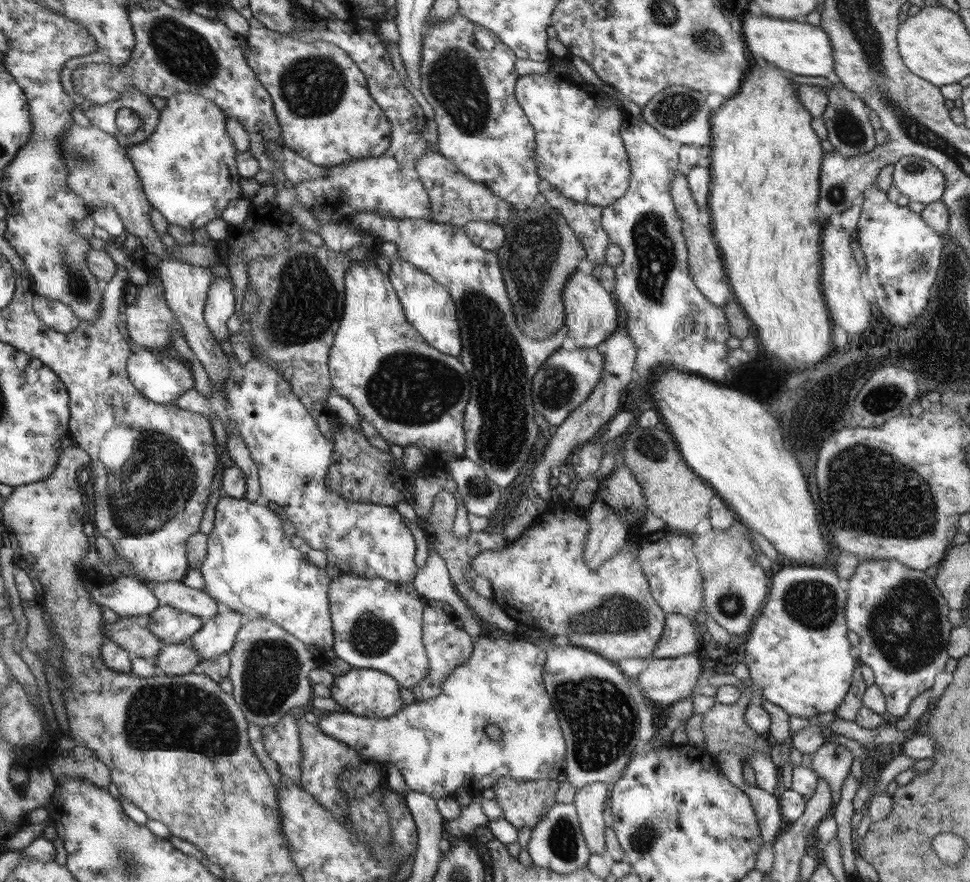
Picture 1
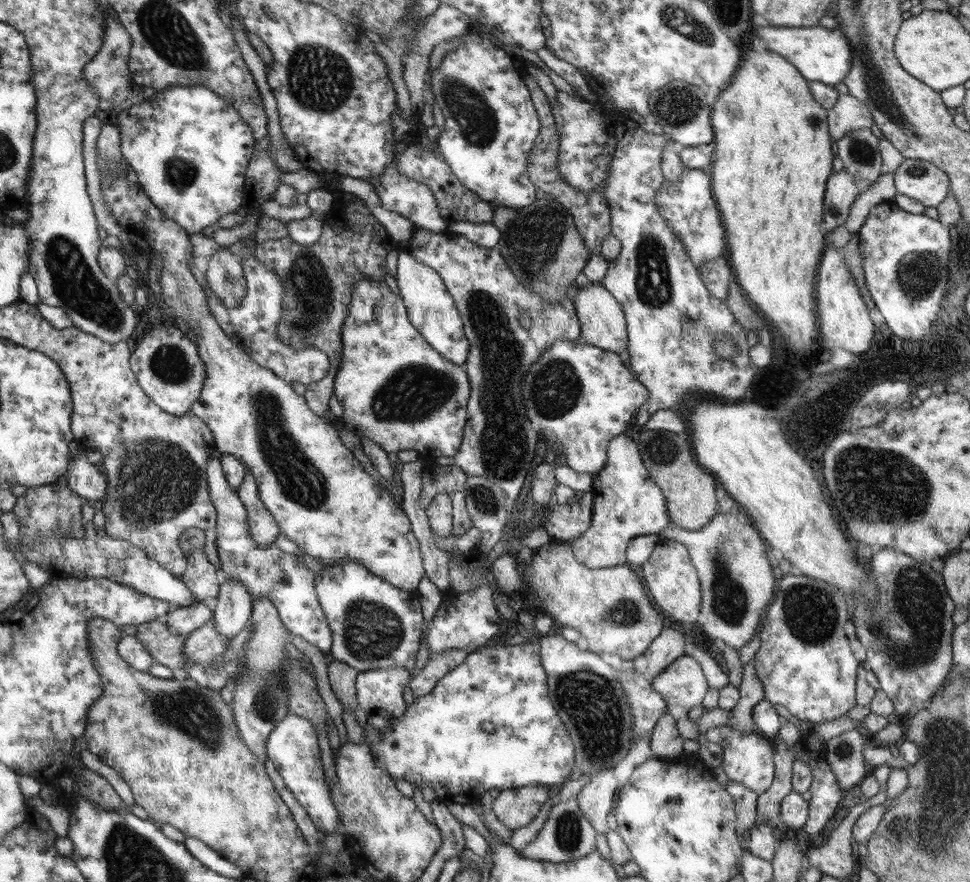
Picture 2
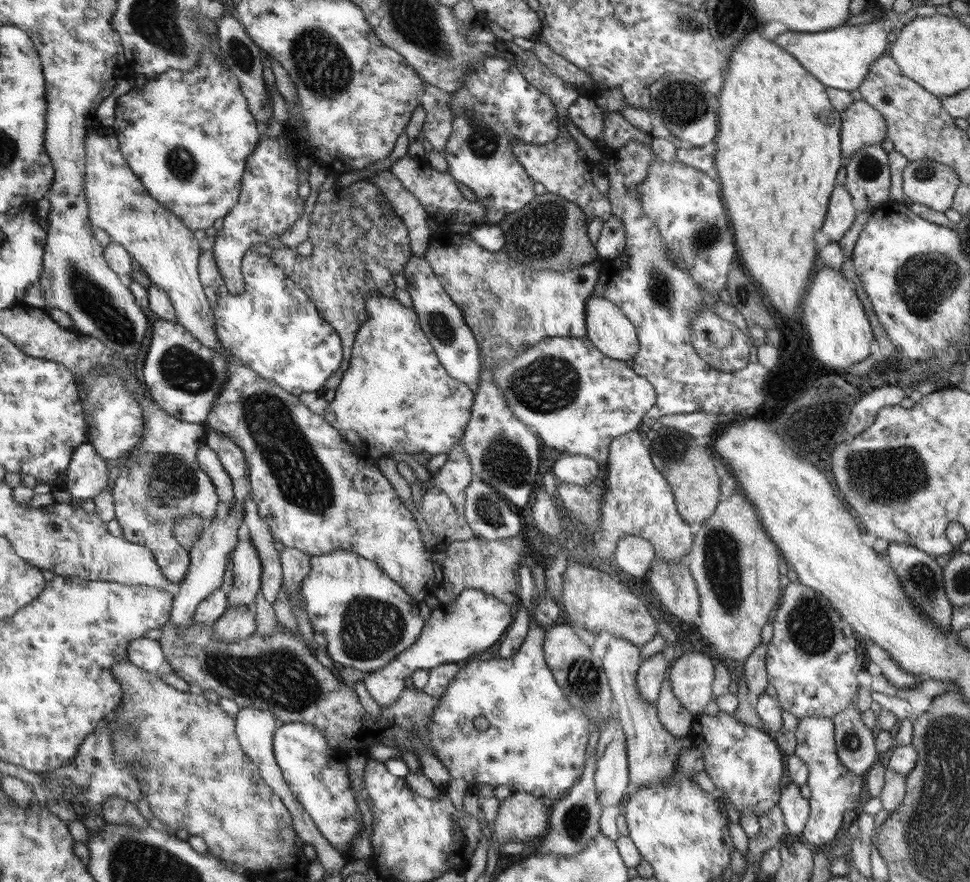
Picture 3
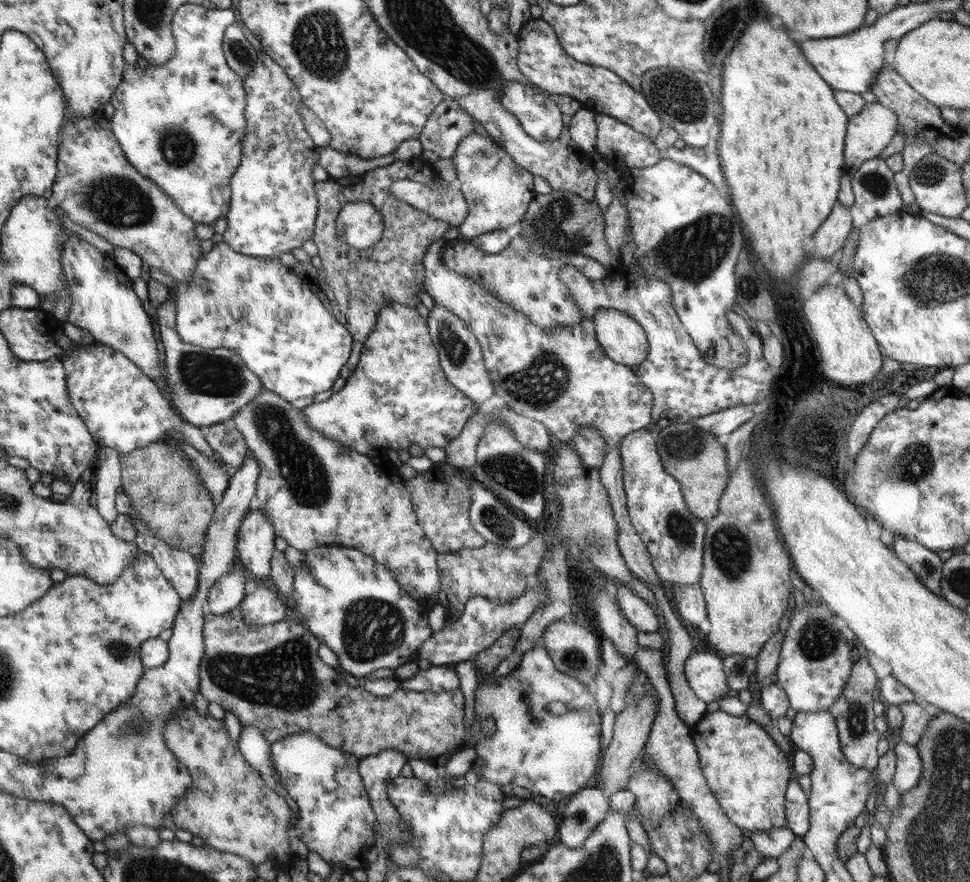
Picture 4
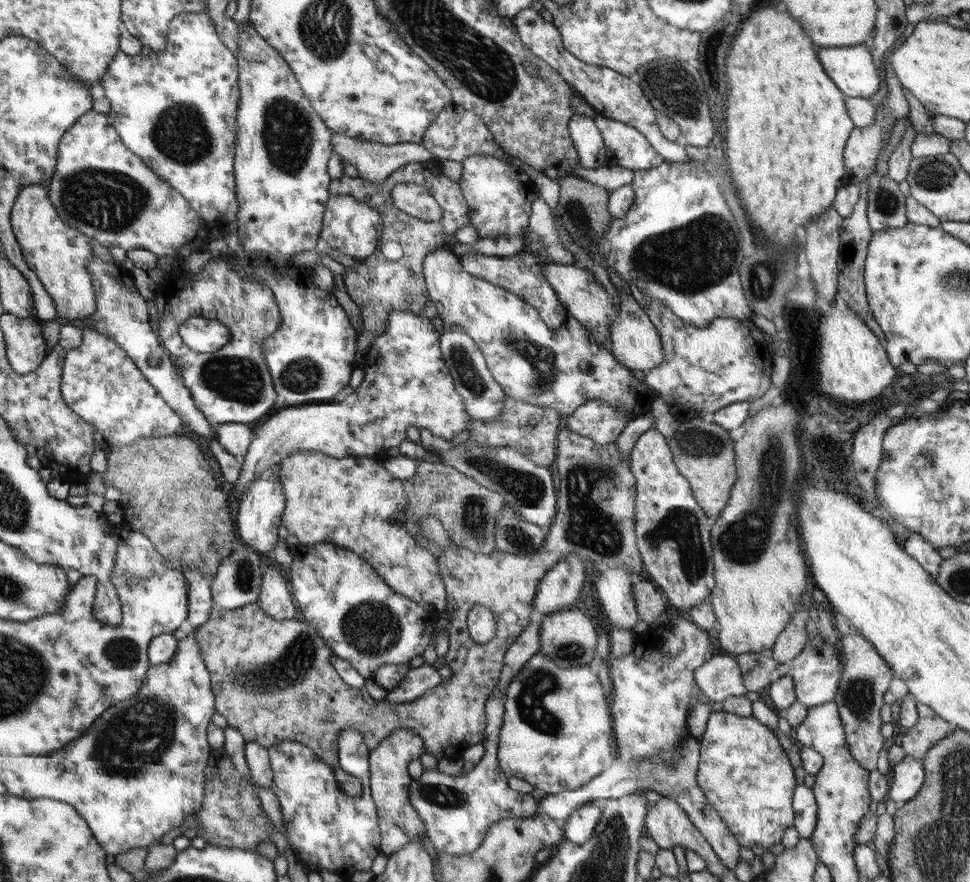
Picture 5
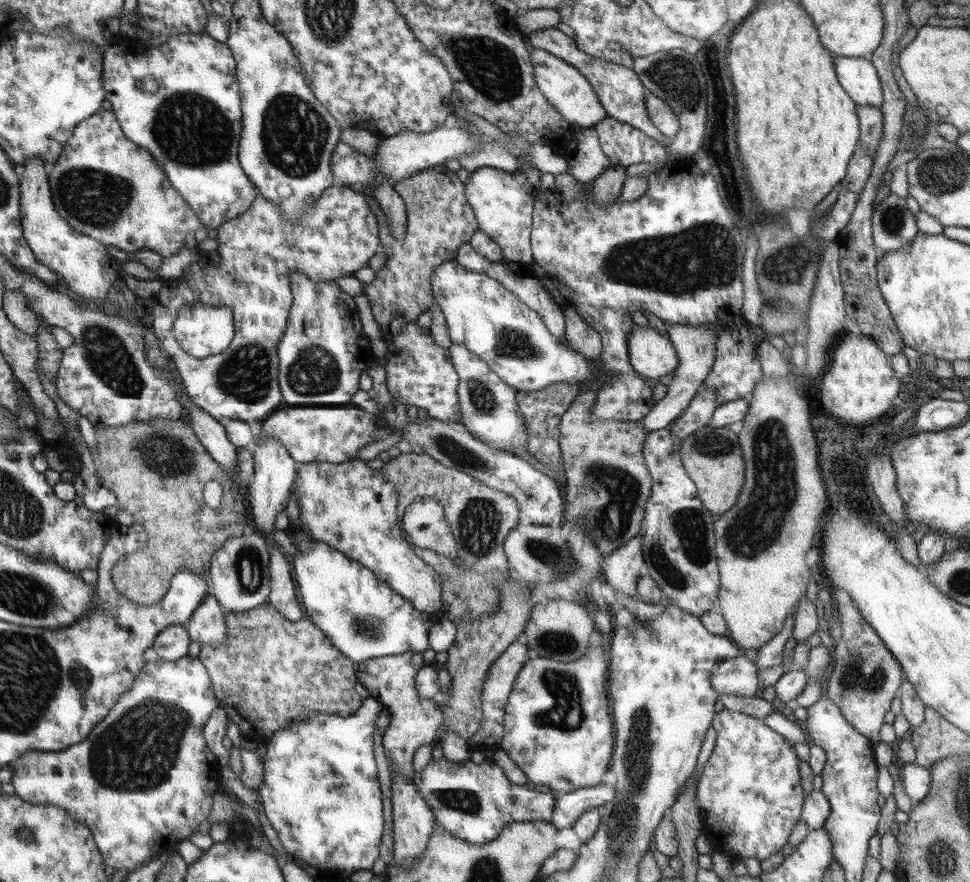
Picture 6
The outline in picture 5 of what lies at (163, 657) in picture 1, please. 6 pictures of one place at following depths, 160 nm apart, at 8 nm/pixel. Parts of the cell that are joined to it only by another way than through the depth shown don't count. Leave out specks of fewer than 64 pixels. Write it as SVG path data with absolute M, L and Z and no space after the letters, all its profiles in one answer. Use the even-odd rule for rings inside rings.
M280 567L268 568L268 572L264 572L263 591L257 603L268 616L276 620L296 619L298 607Z

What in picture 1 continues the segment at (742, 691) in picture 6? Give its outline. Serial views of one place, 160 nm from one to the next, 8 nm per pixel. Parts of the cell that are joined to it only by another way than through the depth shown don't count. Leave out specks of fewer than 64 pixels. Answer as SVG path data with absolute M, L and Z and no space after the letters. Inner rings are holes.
M694 653L673 659L649 657L648 666L640 673L637 680L642 691L646 693L646 699L668 706L690 697L694 688L698 686L696 682L702 672L702 663Z

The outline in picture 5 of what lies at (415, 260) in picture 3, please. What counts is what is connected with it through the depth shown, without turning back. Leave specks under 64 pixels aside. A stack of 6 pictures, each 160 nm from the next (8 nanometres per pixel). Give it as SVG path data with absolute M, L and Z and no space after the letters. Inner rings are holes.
M458 325L444 327L439 335L439 346L446 366L452 375L455 389L463 398L466 412L472 421L493 421L499 417L503 402L508 398L503 388L494 380L486 364L486 359L478 349L478 345L470 338L463 328Z

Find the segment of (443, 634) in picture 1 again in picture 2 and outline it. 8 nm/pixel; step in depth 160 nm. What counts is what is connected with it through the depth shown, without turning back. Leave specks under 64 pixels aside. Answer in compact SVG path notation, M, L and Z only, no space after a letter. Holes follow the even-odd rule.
M453 648L430 653L427 665L412 677L410 688L414 697L424 697L431 694L436 684L453 668L465 661L469 652L466 649Z

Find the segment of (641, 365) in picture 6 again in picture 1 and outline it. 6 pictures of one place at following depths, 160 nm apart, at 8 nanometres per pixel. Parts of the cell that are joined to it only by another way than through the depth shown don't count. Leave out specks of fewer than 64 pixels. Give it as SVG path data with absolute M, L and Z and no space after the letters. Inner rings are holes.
M579 269L574 271L564 283L562 296L564 325L569 330L567 336L574 339L576 346L598 348L617 329L619 310L613 296L600 285L594 274L586 274Z

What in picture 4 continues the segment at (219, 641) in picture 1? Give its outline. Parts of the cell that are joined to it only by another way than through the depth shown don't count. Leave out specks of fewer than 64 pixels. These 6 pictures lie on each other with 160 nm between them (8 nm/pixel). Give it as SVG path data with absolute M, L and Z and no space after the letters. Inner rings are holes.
M252 506L238 534L237 563L256 578L270 574L270 558L274 554L275 528L266 515Z

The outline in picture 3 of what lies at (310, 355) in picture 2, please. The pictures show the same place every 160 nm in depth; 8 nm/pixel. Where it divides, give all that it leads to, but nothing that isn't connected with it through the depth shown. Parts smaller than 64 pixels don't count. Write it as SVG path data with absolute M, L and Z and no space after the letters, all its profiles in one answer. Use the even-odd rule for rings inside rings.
M211 247L200 255L199 269L200 280L203 280L205 292L211 300L211 307L213 308L213 313L217 318L216 332L221 340L222 348L226 348L226 350L228 350L234 358L237 358L239 362L248 365L252 370L256 371L266 380L274 381L277 385L284 387L288 392L294 393L298 396L302 394L302 392L320 392L327 380L331 378L332 374L341 369L344 358L344 346L342 340L340 340L340 336L338 336L338 333L332 328L332 325L328 324L327 319L320 316L319 309L316 308L316 305L311 301L311 297L309 297L307 293L300 288L300 285L296 284L291 277L288 277L283 271L283 268L280 268L271 259L271 257L262 256L259 253L256 253L256 251L251 250L243 256L242 273L245 280L245 288L242 288L242 294L232 294L228 292L227 285L224 284L223 276L219 273L219 267L218 264L216 264L215 256Z

